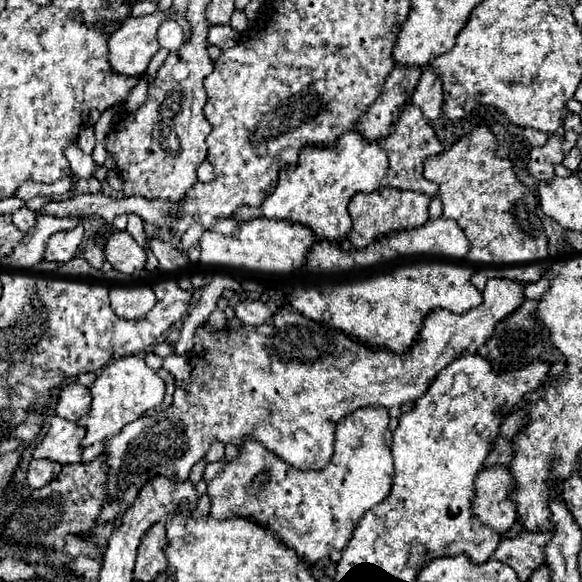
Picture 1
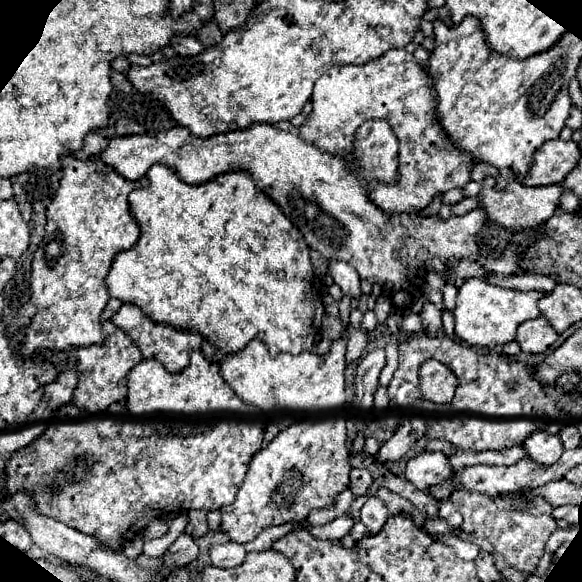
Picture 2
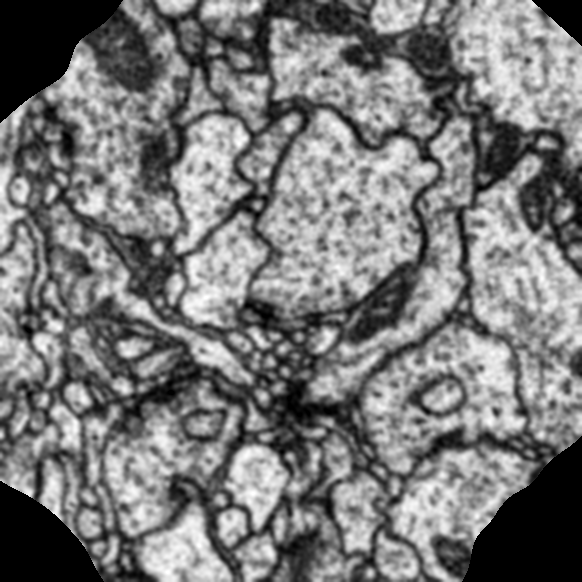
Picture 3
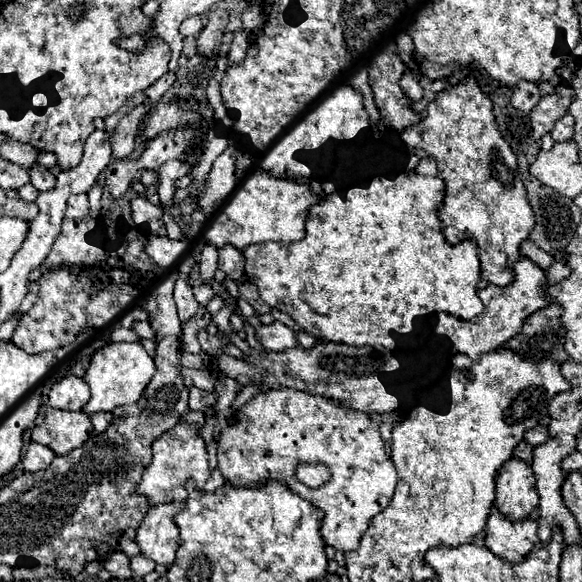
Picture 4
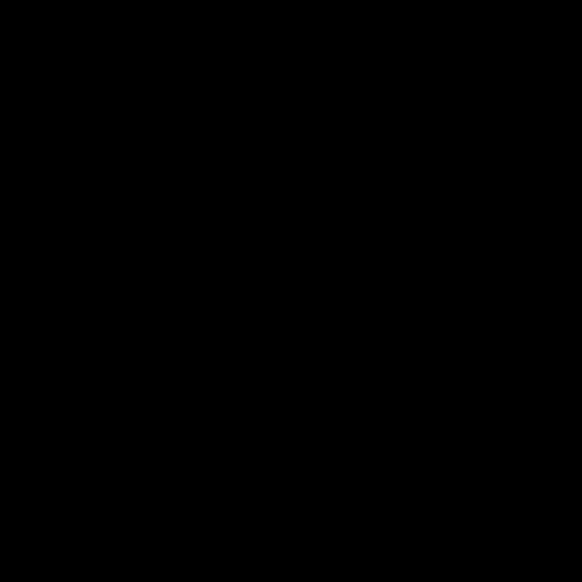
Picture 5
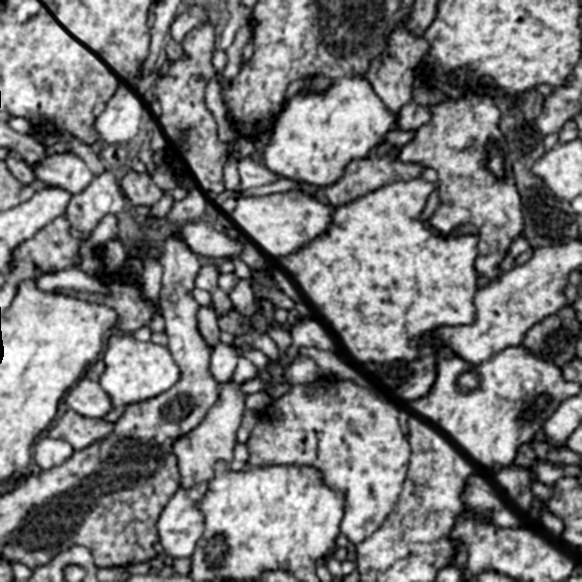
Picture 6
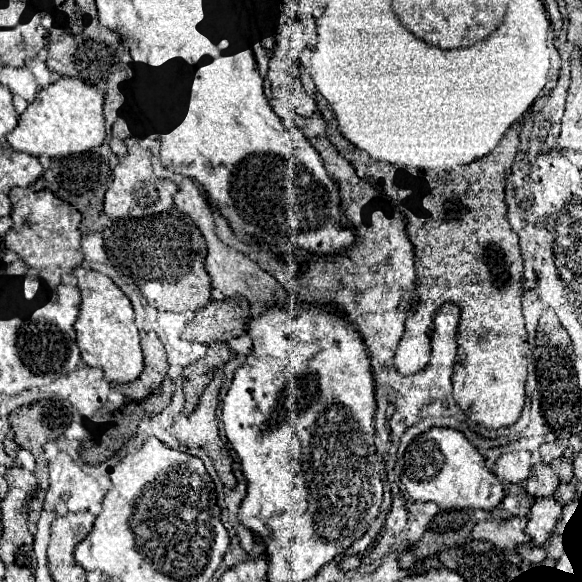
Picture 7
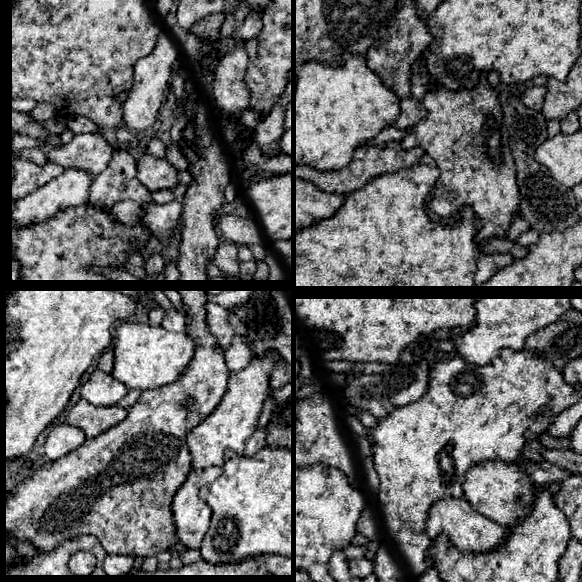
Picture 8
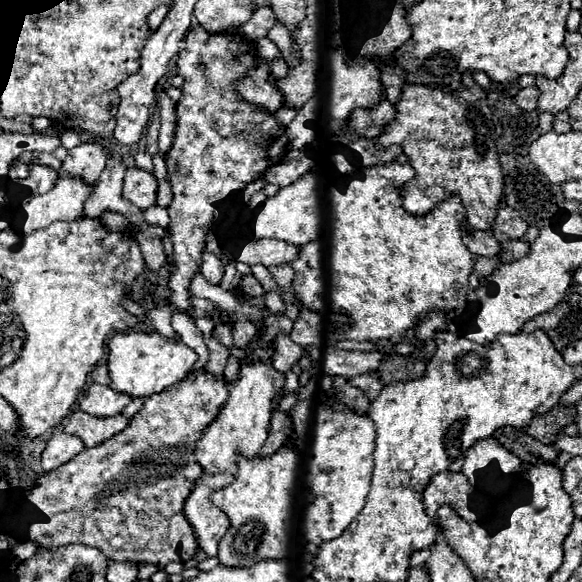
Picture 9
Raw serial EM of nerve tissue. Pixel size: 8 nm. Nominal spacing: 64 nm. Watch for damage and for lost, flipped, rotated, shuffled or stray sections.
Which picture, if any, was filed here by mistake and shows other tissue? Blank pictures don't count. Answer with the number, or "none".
7

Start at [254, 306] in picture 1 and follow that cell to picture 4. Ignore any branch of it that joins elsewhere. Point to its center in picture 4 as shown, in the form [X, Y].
[277, 338]

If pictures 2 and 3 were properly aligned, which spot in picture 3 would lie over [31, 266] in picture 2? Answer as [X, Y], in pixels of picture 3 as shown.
[360, 36]

